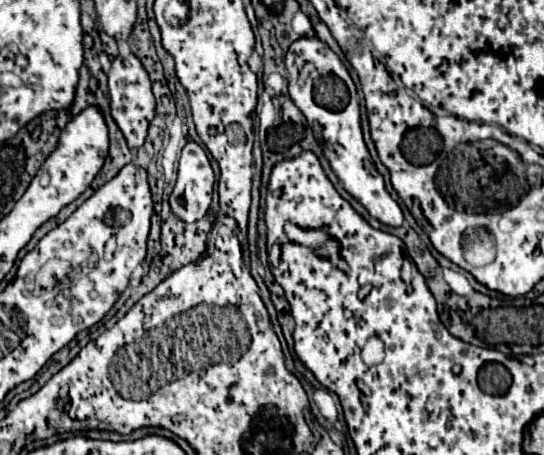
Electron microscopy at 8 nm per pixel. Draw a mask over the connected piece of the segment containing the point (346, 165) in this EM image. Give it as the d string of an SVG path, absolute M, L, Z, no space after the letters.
M303 36L289 46L285 54L285 66L289 80L289 96L303 112L307 122L313 126L313 130L319 132L321 124L321 138L325 142L323 154L329 160L337 178L343 182L343 188L353 198L357 198L367 208L367 212L379 222L387 226L401 226L404 221L402 209L385 190L383 176L377 172L363 142L359 98L345 64L325 42L321 42L319 38L311 40Z

